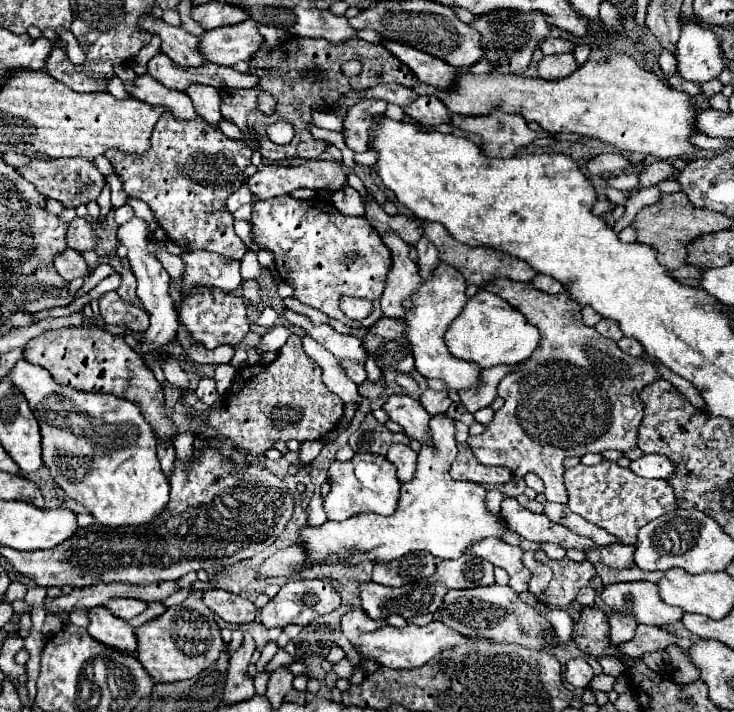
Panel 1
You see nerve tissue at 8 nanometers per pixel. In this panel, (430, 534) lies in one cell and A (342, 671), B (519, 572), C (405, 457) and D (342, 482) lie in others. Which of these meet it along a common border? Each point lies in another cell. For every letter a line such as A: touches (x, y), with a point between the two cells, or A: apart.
A: apart
B: touches (481, 539)
C: touches (413, 473)
D: touches (371, 511)

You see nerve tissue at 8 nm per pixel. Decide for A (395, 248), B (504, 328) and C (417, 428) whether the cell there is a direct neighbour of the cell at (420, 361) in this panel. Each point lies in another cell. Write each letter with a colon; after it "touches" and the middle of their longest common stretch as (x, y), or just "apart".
A: touches (407, 297)
B: touches (445, 343)
C: apart

